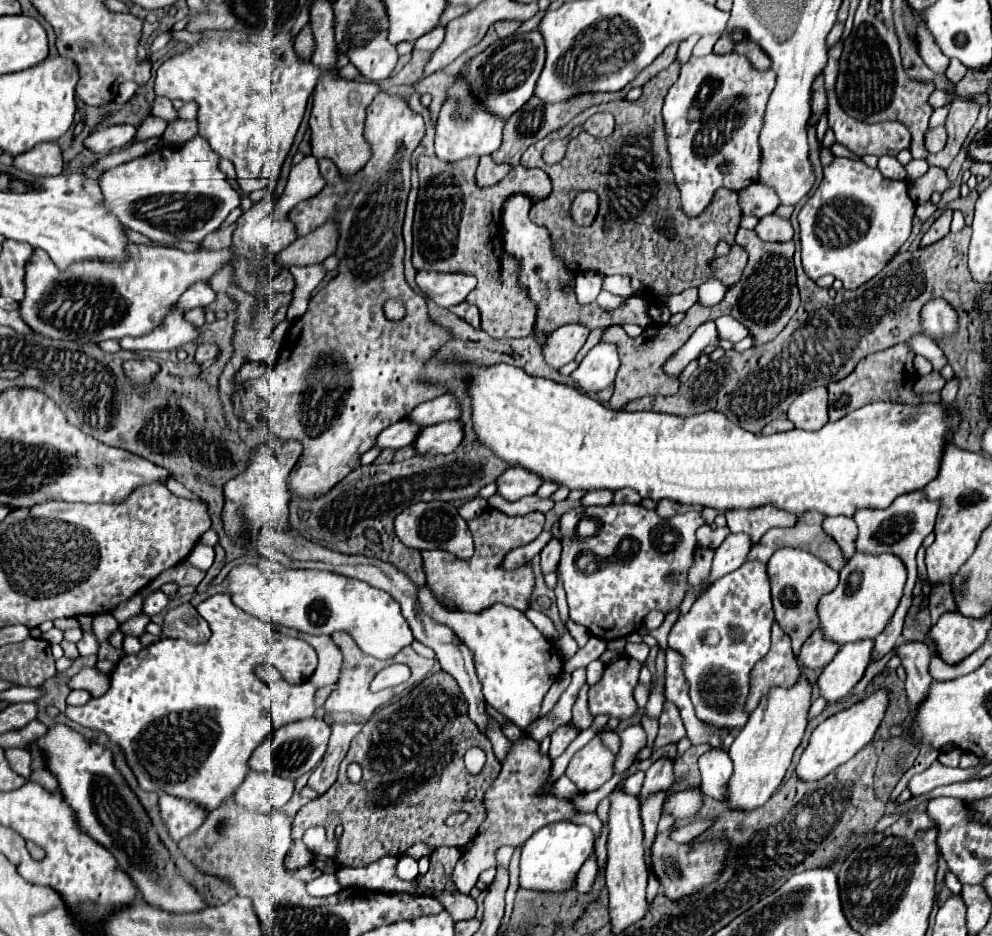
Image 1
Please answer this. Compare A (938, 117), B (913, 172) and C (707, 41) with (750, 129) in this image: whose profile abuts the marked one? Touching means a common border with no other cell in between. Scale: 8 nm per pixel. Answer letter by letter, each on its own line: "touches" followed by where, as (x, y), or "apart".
A: apart
B: apart
C: touches (702, 56)

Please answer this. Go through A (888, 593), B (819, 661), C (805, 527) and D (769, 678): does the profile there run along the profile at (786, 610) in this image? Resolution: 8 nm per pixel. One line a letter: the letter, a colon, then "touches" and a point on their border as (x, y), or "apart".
A: touches (821, 597)
B: touches (805, 640)
C: touches (807, 552)
D: touches (787, 634)

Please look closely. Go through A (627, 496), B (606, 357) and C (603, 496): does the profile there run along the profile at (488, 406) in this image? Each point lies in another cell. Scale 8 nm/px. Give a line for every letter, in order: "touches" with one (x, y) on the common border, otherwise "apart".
A: touches (632, 489)
B: touches (584, 392)
C: touches (602, 488)

